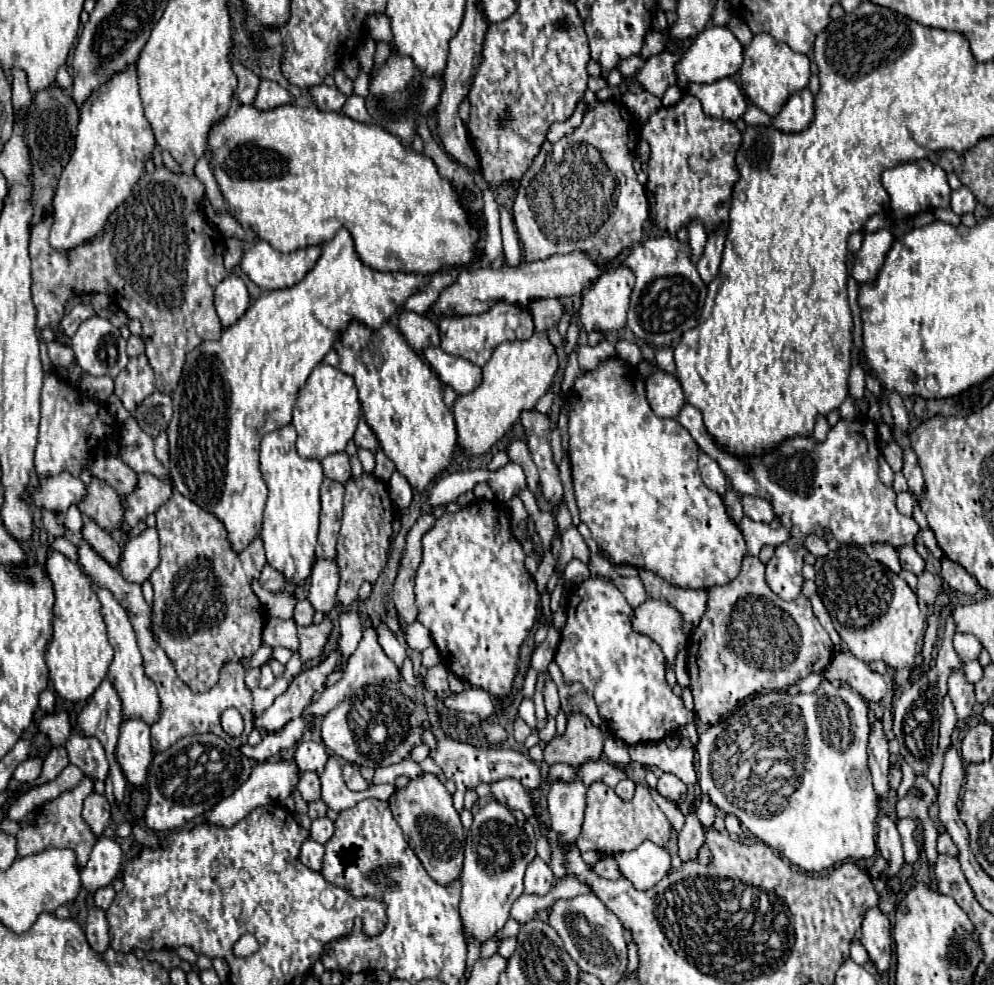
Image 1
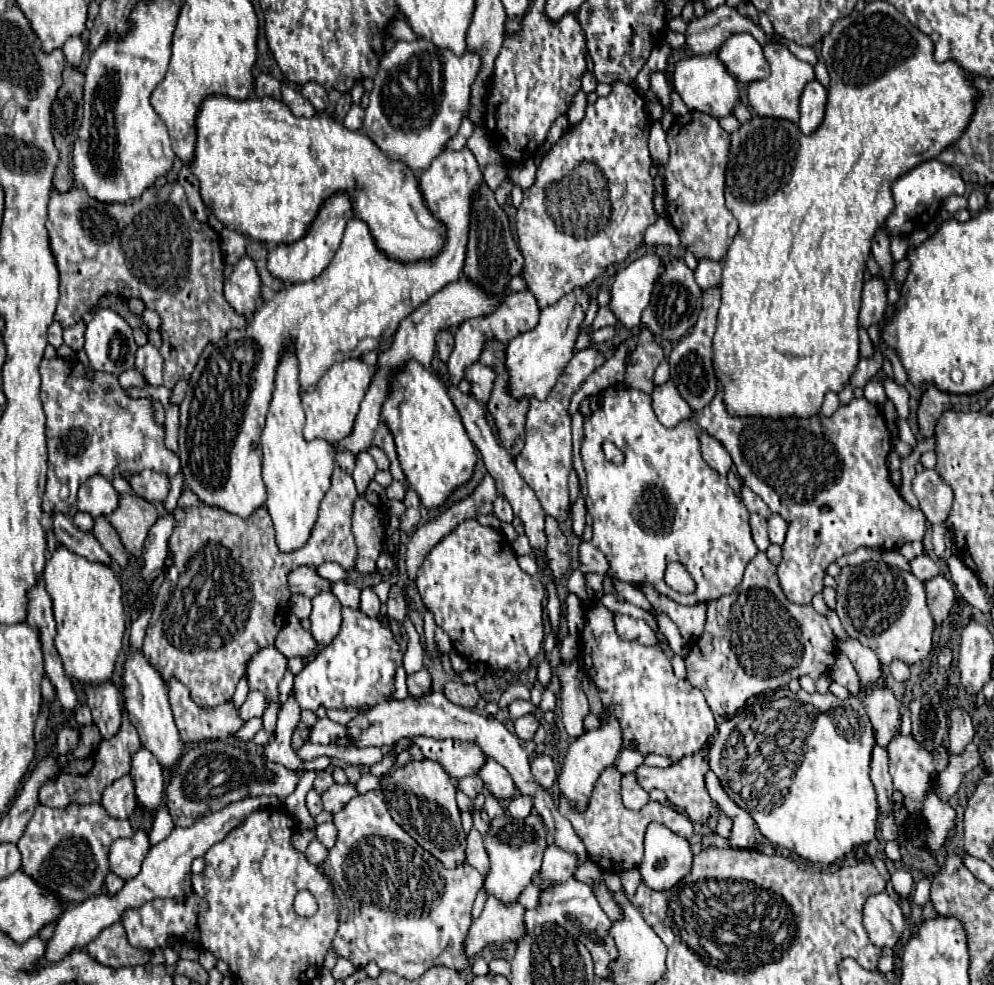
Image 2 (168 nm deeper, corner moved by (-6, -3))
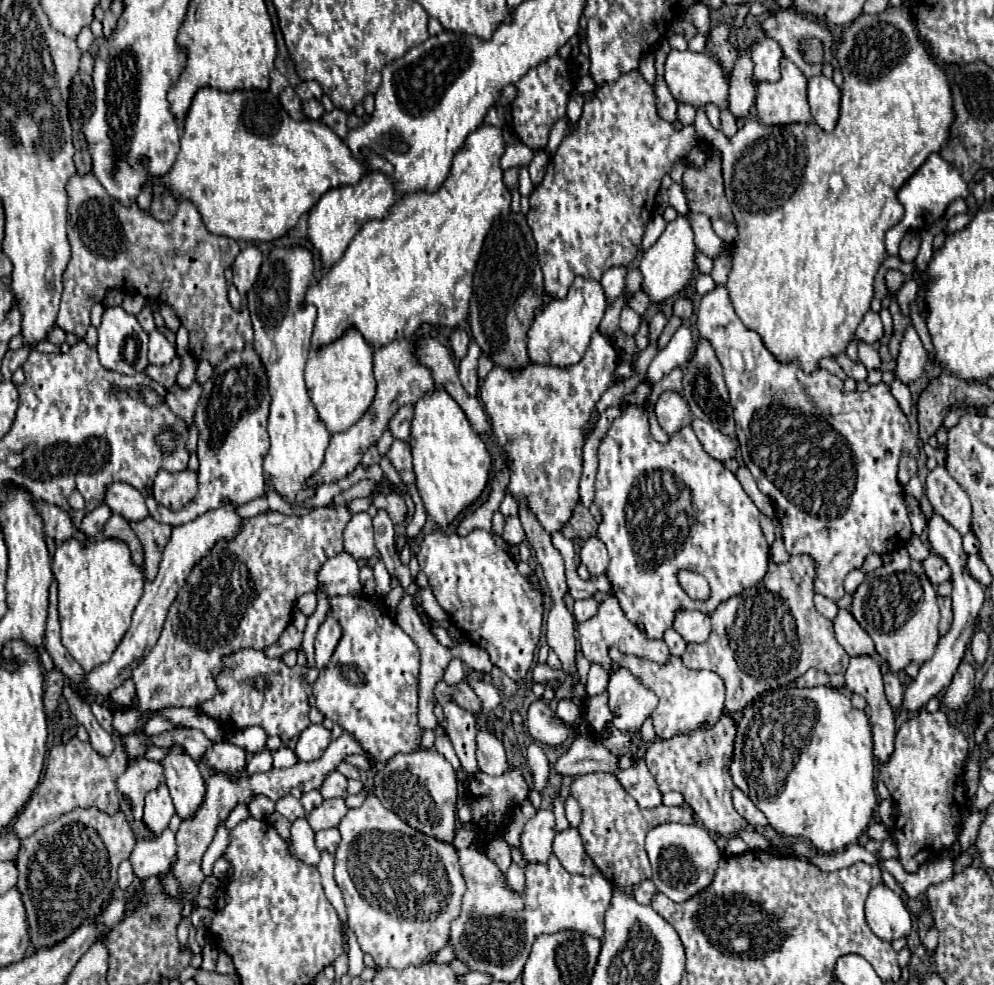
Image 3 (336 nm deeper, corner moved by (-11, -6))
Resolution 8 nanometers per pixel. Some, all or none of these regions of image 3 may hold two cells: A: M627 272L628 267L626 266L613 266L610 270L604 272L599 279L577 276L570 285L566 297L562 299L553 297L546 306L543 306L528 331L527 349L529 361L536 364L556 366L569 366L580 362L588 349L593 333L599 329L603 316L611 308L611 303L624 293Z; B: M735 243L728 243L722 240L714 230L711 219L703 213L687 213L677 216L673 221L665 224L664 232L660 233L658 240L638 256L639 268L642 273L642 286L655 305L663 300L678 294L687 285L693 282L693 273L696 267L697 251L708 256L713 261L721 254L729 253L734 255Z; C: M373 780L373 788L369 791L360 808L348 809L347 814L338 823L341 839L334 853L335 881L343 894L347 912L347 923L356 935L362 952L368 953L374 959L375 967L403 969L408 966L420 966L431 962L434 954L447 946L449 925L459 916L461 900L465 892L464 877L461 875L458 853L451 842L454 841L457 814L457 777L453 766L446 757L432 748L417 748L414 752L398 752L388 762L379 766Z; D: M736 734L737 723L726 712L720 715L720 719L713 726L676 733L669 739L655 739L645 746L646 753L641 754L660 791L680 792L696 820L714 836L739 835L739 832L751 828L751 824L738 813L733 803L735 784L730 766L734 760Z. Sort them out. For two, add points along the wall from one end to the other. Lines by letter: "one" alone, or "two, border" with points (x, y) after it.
A: two, border (599, 279), (606, 297), (611, 302)
B: two, border (687, 214), (693, 232), (697, 250)
C: two, border (372, 790), (372, 793), (387, 809), (391, 809), (412, 827), (450, 843)
D: one

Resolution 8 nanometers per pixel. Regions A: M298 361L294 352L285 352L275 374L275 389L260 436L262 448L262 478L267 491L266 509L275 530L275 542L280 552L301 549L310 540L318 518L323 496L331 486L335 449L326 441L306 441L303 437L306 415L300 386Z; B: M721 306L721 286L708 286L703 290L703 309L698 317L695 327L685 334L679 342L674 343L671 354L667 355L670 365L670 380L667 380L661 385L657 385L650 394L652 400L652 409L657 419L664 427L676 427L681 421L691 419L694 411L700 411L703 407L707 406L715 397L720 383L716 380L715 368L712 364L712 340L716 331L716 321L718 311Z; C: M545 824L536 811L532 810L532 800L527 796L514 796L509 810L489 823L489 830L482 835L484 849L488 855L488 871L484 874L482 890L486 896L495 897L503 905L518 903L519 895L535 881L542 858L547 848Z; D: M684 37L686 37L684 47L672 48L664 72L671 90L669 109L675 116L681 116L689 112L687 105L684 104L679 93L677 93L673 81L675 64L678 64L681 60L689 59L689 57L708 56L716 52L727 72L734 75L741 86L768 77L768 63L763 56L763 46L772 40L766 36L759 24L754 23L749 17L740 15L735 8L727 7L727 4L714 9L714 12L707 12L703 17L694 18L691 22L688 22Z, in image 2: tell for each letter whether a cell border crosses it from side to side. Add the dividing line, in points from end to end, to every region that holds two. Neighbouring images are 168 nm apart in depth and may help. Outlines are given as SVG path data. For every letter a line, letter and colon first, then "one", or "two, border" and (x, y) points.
A: one
B: two, border (669, 380), (674, 383), (680, 396), (693, 411)
C: two, border (508, 810), (515, 818), (527, 816), (532, 810)
D: two, border (762, 46), (748, 32), (735, 32), (718, 47), (717, 52)

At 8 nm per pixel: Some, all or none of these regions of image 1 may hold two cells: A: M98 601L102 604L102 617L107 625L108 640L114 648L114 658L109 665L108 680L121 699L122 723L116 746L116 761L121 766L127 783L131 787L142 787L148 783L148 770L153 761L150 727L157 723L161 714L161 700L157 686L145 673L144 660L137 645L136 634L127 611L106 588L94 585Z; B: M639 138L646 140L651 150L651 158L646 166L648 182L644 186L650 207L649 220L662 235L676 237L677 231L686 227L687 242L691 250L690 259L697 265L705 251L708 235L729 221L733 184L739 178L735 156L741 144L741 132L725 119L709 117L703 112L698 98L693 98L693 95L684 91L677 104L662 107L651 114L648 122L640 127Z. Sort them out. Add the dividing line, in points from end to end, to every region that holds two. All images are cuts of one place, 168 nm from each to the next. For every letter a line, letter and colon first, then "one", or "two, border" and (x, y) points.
A: two, border (122, 721), (129, 718), (142, 719), (150, 726)
B: two, border (686, 227), (693, 219), (697, 219), (702, 224), (707, 235)

